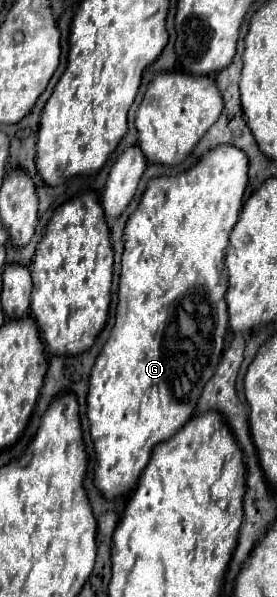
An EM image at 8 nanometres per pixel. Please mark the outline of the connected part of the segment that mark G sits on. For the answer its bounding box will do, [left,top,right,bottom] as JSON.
[87,145,247,501]

